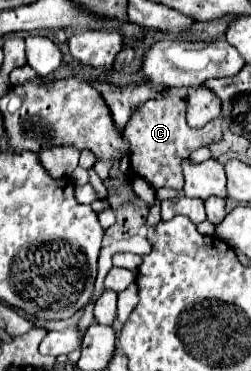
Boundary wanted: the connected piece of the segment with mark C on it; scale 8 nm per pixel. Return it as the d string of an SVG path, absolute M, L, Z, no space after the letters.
M171 94L161 100L157 98L147 100L143 108L139 108L133 114L133 118L129 120L123 132L123 136L129 142L129 160L131 160L133 172L141 176L143 180L147 180L153 188L167 186L177 192L181 192L183 188L183 174L181 174L179 162L187 158L193 150L207 146L215 140L221 140L221 134L223 134L221 118L211 120L199 130L189 128L185 122L185 98L171 96Z

